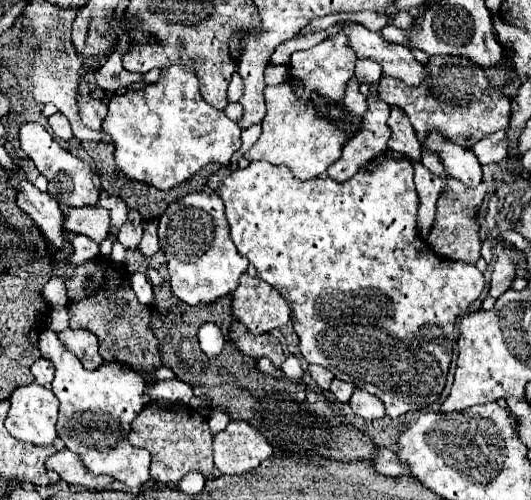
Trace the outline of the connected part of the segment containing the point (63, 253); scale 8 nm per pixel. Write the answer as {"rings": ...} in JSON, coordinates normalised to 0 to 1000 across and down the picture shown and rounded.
{"rings":[[[122,468],[122,484],[115,496],[92,500],[96,532],[107,540],[119,540],[126,592],[130,592],[130,656],[137,660],[168,660],[186,676],[186,708],[198,720],[217,716],[220,724],[258,740],[266,752],[273,752],[277,776],[284,776],[296,756],[292,740],[303,732],[303,712],[296,696],[296,676],[288,672],[281,656],[281,632],[284,616],[266,608],[254,592],[254,584],[243,572],[243,544],[232,528],[213,524],[209,516],[194,516],[190,508],[141,532],[134,532],[134,468]]]}

